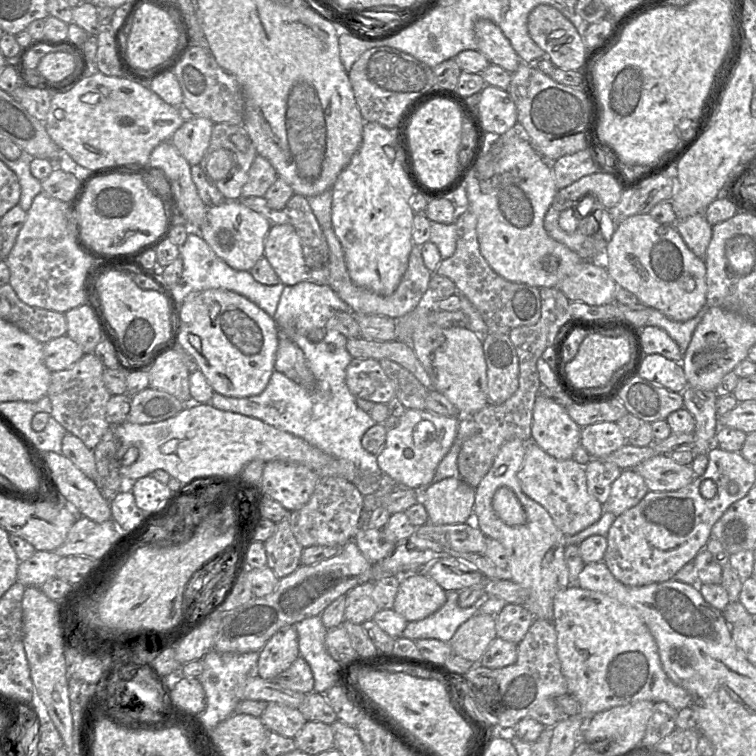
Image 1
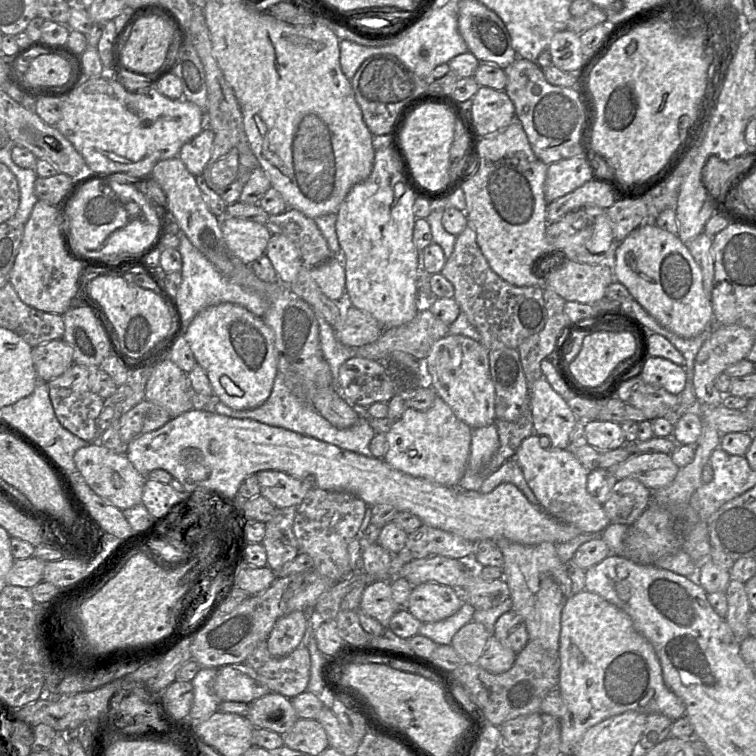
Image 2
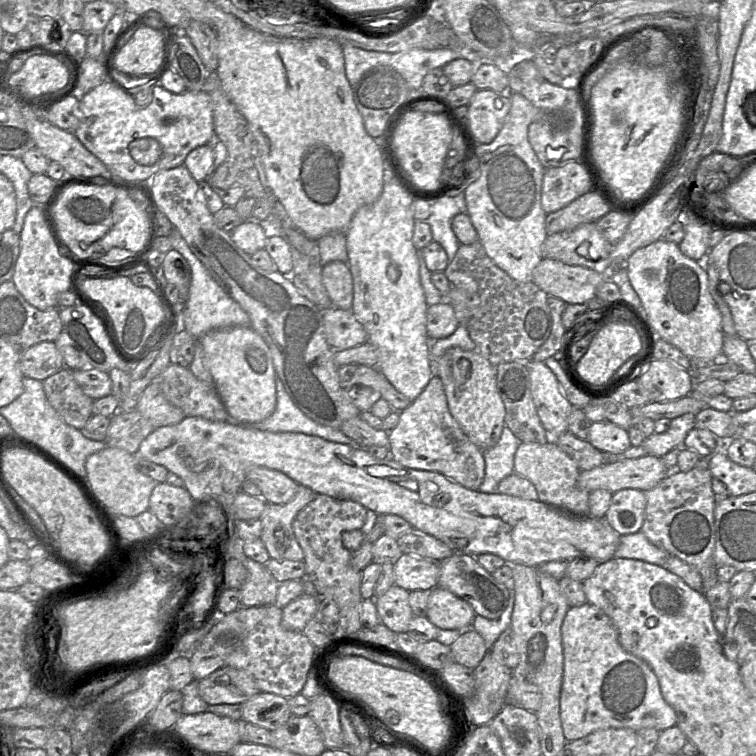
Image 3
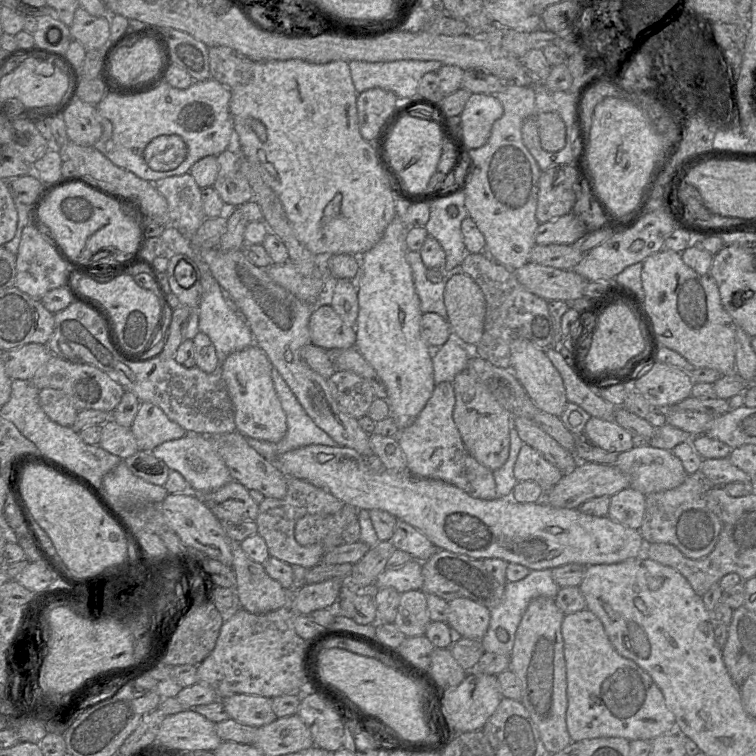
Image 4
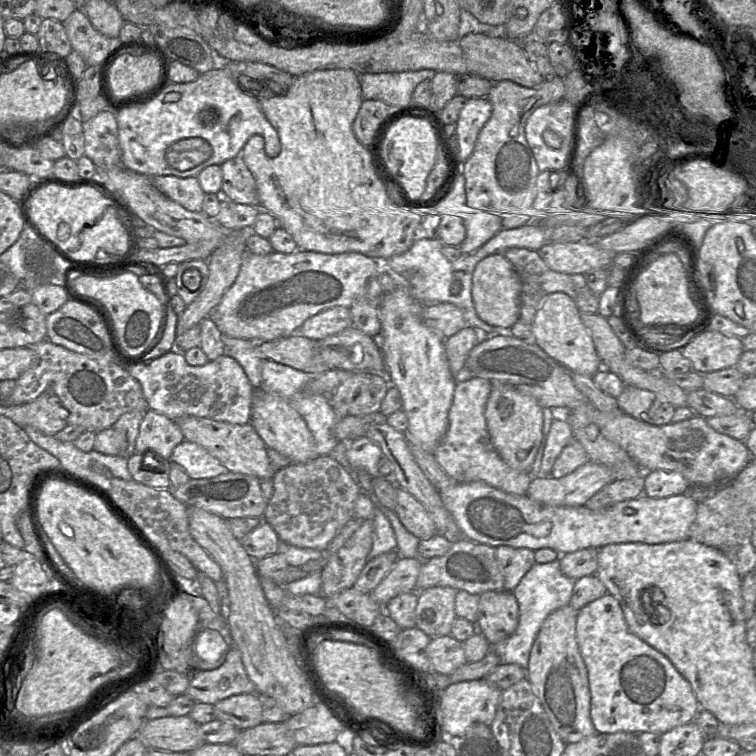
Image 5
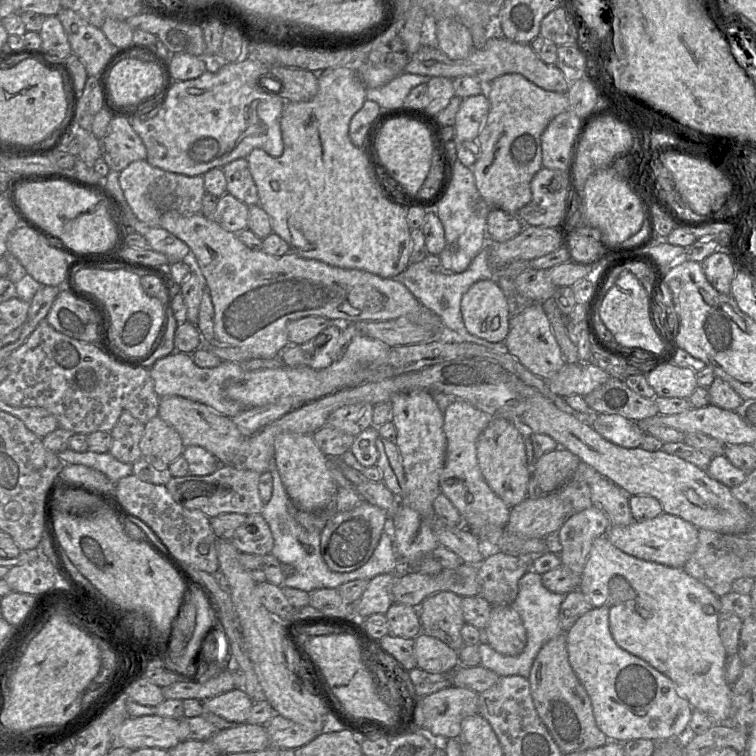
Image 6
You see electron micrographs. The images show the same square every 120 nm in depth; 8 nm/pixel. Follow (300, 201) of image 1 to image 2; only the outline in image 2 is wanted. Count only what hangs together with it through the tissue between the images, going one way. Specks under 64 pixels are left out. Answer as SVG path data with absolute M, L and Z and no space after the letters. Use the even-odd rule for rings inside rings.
M240 201L226 206L223 217L219 218L242 218L258 222L269 229L271 234L281 234L294 242L299 249L303 264L315 267L326 262L331 257L331 251L327 241L318 229L315 220L304 215L297 209L288 208L278 215L271 215L264 211L258 204L245 204Z

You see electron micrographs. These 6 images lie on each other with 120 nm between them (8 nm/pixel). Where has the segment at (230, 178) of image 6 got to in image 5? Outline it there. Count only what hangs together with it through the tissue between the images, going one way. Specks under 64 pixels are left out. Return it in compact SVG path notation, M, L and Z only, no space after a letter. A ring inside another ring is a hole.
M241 155L221 165L222 187L220 194L234 203L259 207L255 179Z

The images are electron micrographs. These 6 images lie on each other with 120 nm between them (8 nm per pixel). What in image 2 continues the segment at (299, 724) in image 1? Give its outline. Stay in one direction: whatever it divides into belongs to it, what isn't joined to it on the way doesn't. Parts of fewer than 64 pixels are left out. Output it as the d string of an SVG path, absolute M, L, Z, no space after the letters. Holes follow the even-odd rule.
M270 692L249 704L247 719L254 728L271 730L279 735L289 731L298 717L291 699Z

